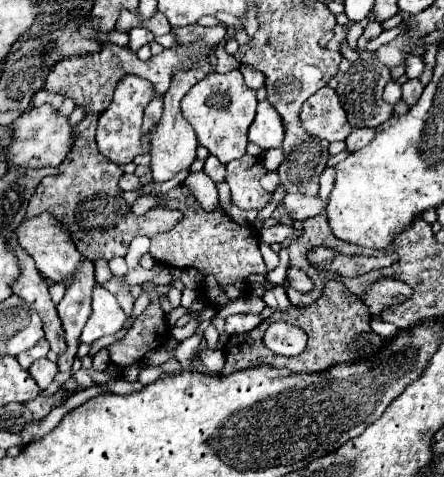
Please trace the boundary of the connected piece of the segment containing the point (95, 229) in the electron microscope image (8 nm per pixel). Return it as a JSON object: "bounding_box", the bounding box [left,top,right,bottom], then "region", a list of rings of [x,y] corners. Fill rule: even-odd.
{"bounding_box":[27,115,181,261],"region":[[[87,115],[75,127],[75,141],[67,155],[67,161],[61,163],[57,175],[41,179],[27,207],[27,217],[35,217],[43,211],[53,213],[71,235],[79,235],[79,239],[75,239],[79,251],[93,261],[125,257],[125,251],[133,241],[133,237],[137,235],[153,237],[157,233],[173,229],[173,225],[179,223],[181,219],[179,211],[169,209],[151,209],[143,217],[135,217],[131,213],[131,205],[125,203],[117,185],[123,171],[119,169],[119,165],[105,159],[97,149],[95,143],[97,117],[99,115]]]}

